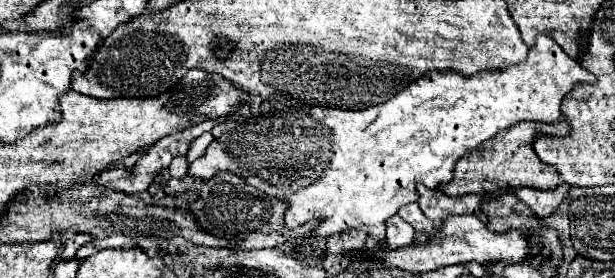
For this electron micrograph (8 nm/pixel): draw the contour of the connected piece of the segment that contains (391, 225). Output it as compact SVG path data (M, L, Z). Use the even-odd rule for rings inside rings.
M399 214L387 220L387 244L389 248L403 248L415 242L415 228L407 224Z

